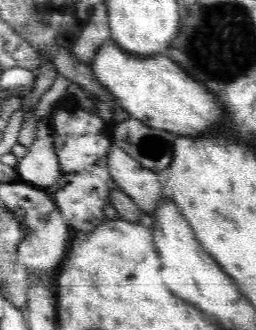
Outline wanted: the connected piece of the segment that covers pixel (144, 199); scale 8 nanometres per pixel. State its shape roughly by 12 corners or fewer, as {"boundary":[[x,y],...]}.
{"boundary":[[111,147],[109,173],[152,216],[163,186],[127,152]]}

